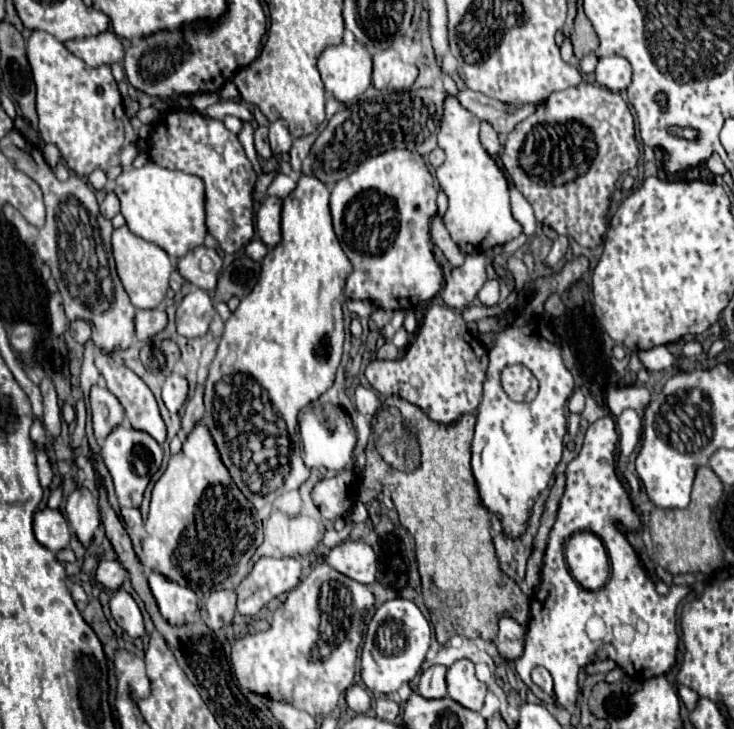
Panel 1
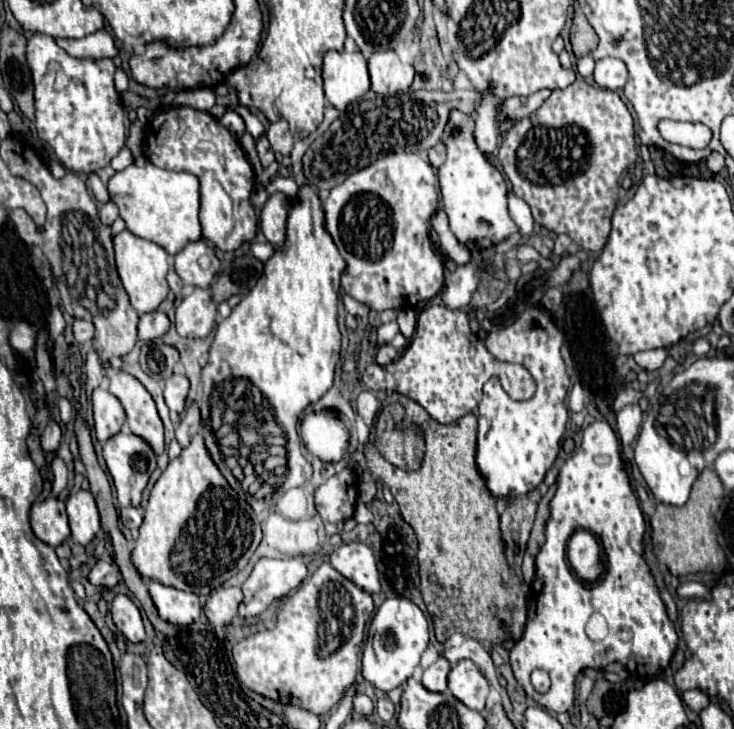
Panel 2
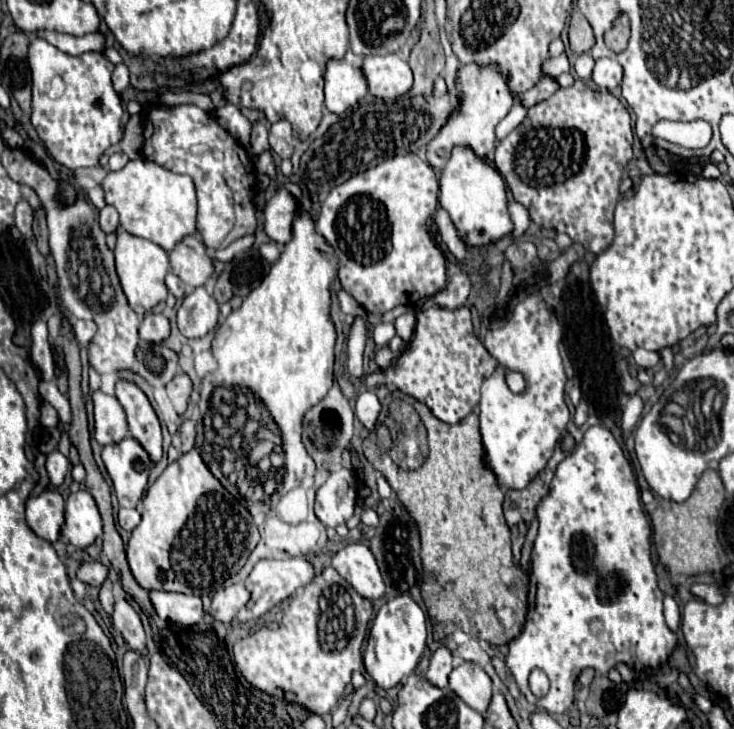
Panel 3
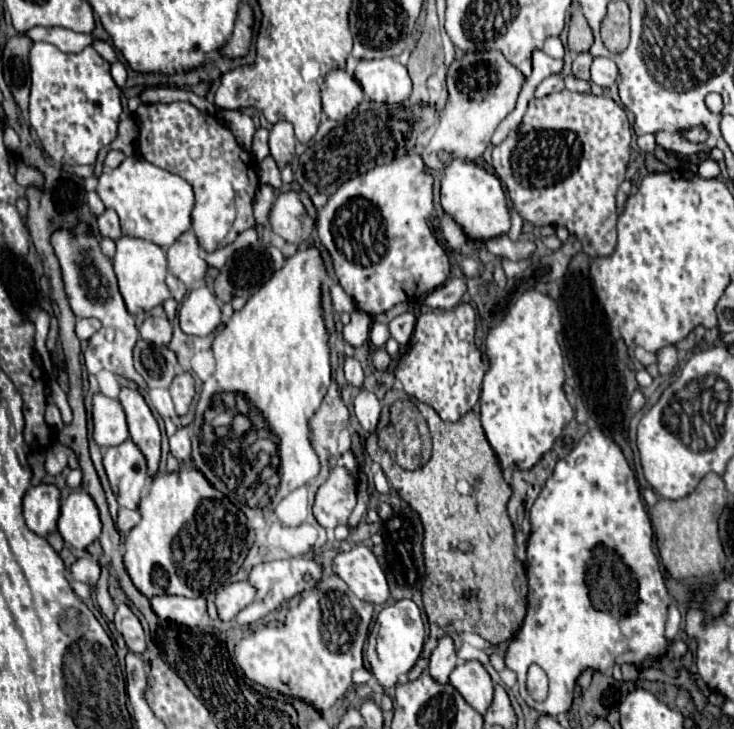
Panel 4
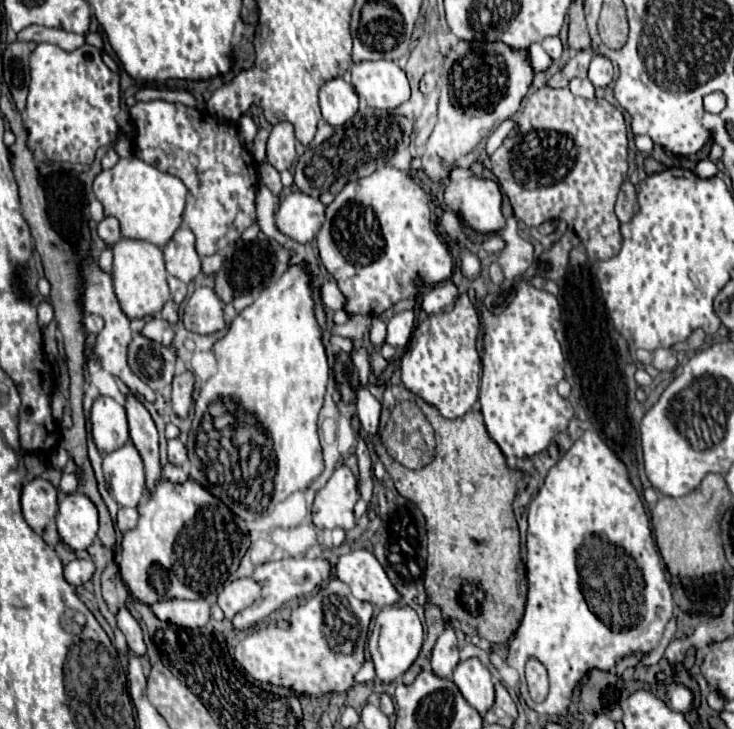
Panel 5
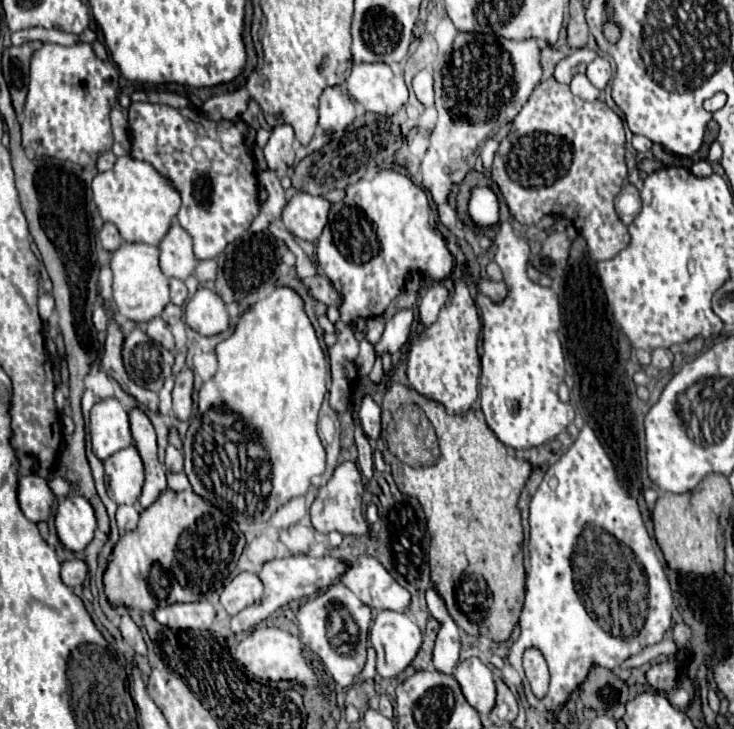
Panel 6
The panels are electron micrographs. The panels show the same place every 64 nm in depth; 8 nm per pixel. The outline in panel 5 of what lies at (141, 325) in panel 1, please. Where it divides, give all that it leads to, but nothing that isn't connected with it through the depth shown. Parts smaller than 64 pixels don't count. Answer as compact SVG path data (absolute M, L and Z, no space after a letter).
M160 316L150 318L150 320L146 322L142 334L144 334L146 338L162 344L162 346L170 346L172 340L174 340L174 330L172 330L172 326L170 326L164 318L160 318Z

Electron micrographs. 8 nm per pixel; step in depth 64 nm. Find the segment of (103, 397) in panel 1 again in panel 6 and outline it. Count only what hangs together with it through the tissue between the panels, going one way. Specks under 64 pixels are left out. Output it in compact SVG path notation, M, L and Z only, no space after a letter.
M116 398L94 404L90 412L90 438L98 460L106 460L114 452L132 446L128 414Z

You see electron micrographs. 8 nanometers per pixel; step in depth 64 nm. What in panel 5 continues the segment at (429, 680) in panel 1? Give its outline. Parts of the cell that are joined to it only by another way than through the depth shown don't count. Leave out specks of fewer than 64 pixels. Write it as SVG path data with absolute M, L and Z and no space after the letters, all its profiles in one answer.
M446 628L438 640L436 646L432 650L432 670L442 676L442 678L450 678L452 670L458 664L458 644L456 644L456 634L452 628Z

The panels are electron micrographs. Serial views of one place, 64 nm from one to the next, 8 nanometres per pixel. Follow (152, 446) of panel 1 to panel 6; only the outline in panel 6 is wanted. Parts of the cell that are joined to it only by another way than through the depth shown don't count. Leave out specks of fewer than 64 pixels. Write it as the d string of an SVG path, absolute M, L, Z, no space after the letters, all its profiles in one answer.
M128 446L104 460L108 496L116 504L136 504L144 486L144 466L134 446Z

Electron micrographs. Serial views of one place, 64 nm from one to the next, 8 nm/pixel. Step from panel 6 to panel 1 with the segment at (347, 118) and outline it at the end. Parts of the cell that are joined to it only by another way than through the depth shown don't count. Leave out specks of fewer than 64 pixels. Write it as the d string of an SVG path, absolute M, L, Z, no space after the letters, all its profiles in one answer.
M362 44L330 46L318 60L318 70L326 92L338 102L350 102L360 96L372 78L372 58Z

